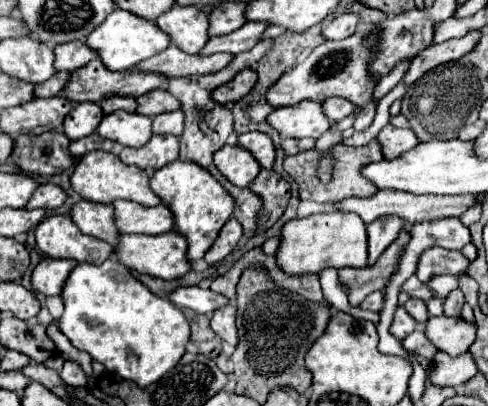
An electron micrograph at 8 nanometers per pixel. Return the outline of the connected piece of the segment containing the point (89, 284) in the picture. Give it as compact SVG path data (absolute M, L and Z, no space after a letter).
M119 262L77 264L65 280L61 298L65 312L57 324L69 342L77 350L89 352L107 370L133 380L141 388L157 382L185 354L189 340L185 314L169 300L155 296Z

